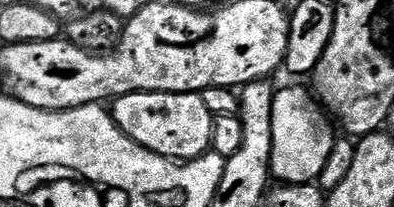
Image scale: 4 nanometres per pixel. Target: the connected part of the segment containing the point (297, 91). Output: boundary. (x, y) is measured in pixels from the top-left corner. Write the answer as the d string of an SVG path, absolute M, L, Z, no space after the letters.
M279 88L273 102L273 154L271 155L271 174L276 181L284 184L310 184L318 181L321 170L325 170L325 158L333 150L337 133L331 129L328 113L321 107L318 99L303 88Z

